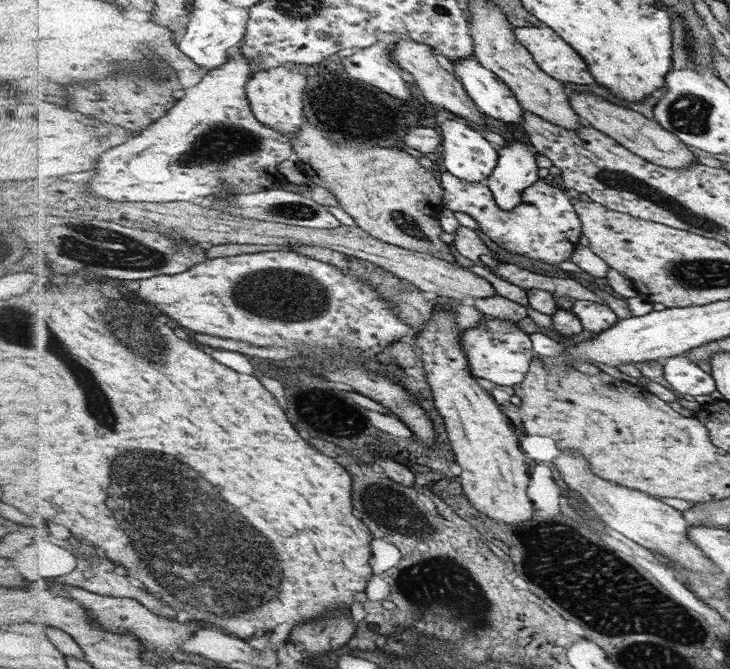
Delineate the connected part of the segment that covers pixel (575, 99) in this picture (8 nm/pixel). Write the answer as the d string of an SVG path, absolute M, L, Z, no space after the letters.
M570 90L570 104L587 124L600 132L619 141L630 152L644 157L646 161L678 171L687 170L698 165L699 160L693 154L692 148L686 145L669 129L662 127L656 120L649 120L632 109L604 100L604 98L590 92Z

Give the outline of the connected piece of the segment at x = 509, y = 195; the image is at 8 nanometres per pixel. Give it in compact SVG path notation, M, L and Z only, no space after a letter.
M510 140L508 146L500 150L501 159L494 167L493 175L486 180L486 186L495 198L498 209L509 212L517 208L522 202L522 192L539 181L539 168L536 164L535 154L530 152L526 144L519 140Z

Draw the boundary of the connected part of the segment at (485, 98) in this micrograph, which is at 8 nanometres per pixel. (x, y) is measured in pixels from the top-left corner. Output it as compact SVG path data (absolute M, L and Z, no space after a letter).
M474 57L454 60L452 64L464 89L483 114L506 123L520 123L524 109L502 79Z

